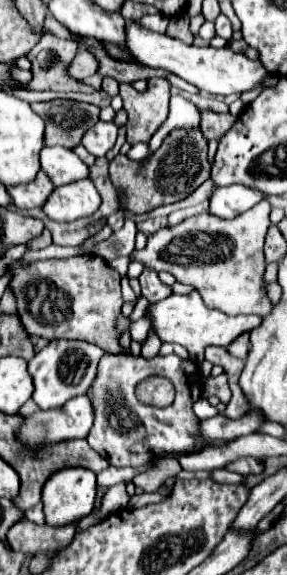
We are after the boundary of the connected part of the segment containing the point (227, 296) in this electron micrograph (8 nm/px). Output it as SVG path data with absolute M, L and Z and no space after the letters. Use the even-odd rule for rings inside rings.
M261 200L251 210L231 220L215 218L207 212L187 218L177 226L161 228L149 236L147 246L143 250L135 250L131 260L143 262L155 272L171 272L177 282L193 286L211 308L223 310L227 314L259 314L265 318L271 312L271 302L265 296L263 282L263 244L271 226L269 212L271 204Z

